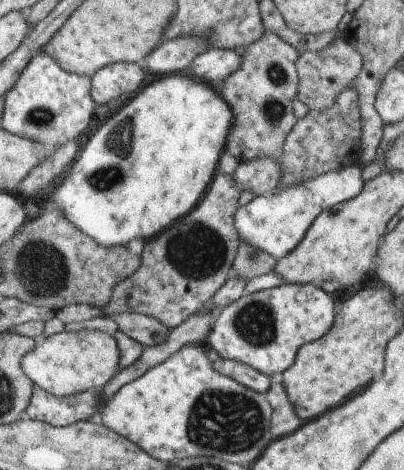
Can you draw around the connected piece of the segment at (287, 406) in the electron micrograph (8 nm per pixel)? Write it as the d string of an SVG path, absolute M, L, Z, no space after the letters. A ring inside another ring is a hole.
M273 380L273 388L269 390L267 394L271 406L275 408L275 414L273 414L273 430L275 430L275 438L281 438L281 436L289 436L293 432L299 430L301 426L301 420L299 416L295 414L295 408L293 408L293 402L287 394L287 388L283 386L281 380Z

